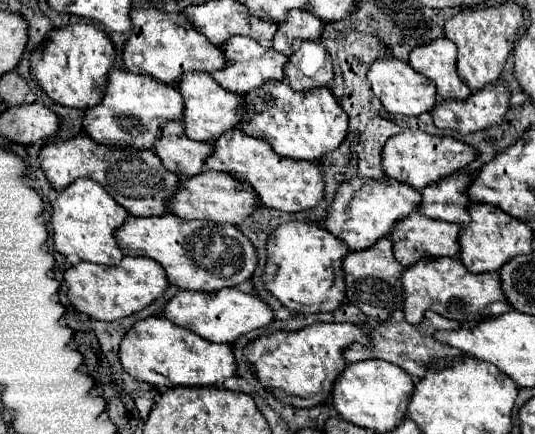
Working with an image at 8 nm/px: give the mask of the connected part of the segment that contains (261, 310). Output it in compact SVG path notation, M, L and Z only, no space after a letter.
M224 288L216 292L192 292L180 290L174 298L170 298L164 306L164 318L174 322L176 326L188 328L194 334L200 334L210 342L234 342L238 336L262 328L274 320L272 310L254 294L246 294L238 288Z

